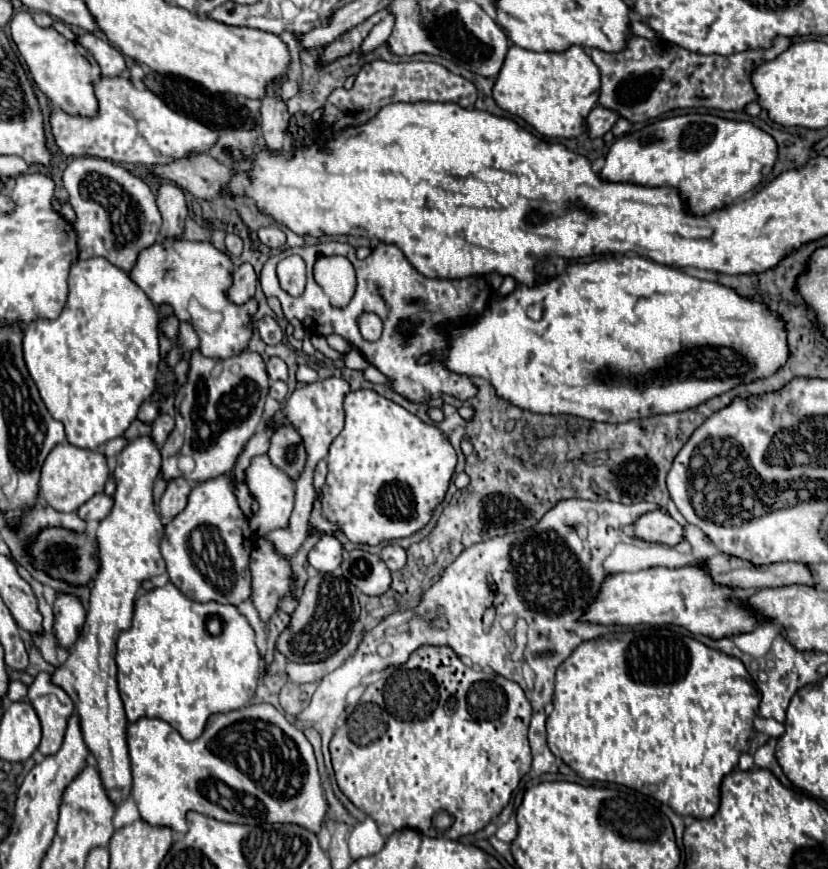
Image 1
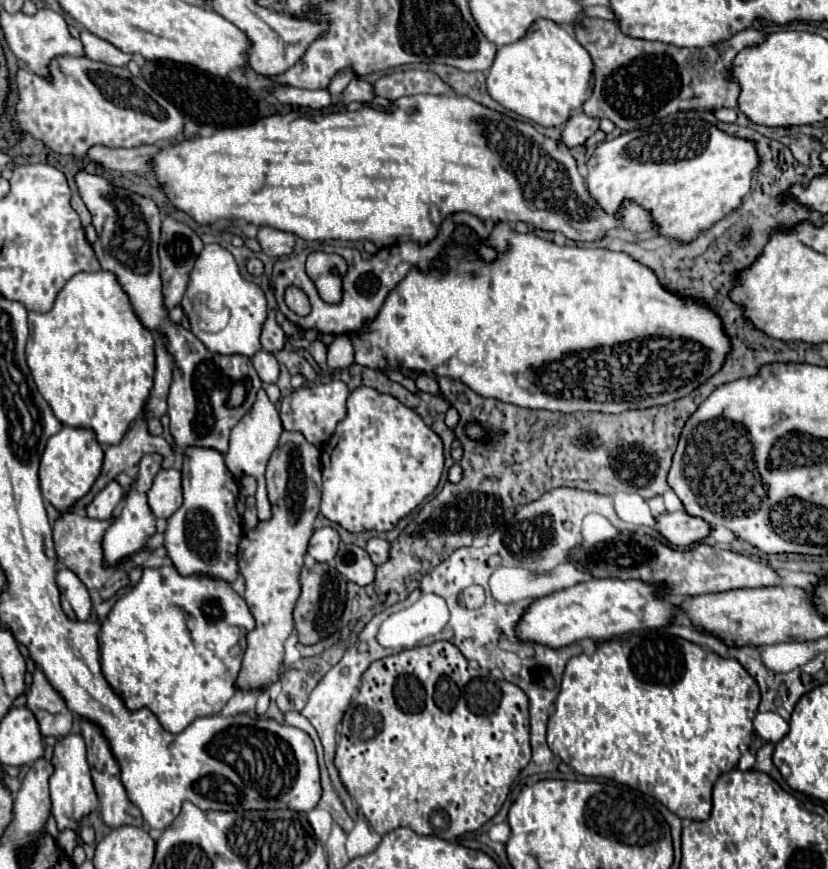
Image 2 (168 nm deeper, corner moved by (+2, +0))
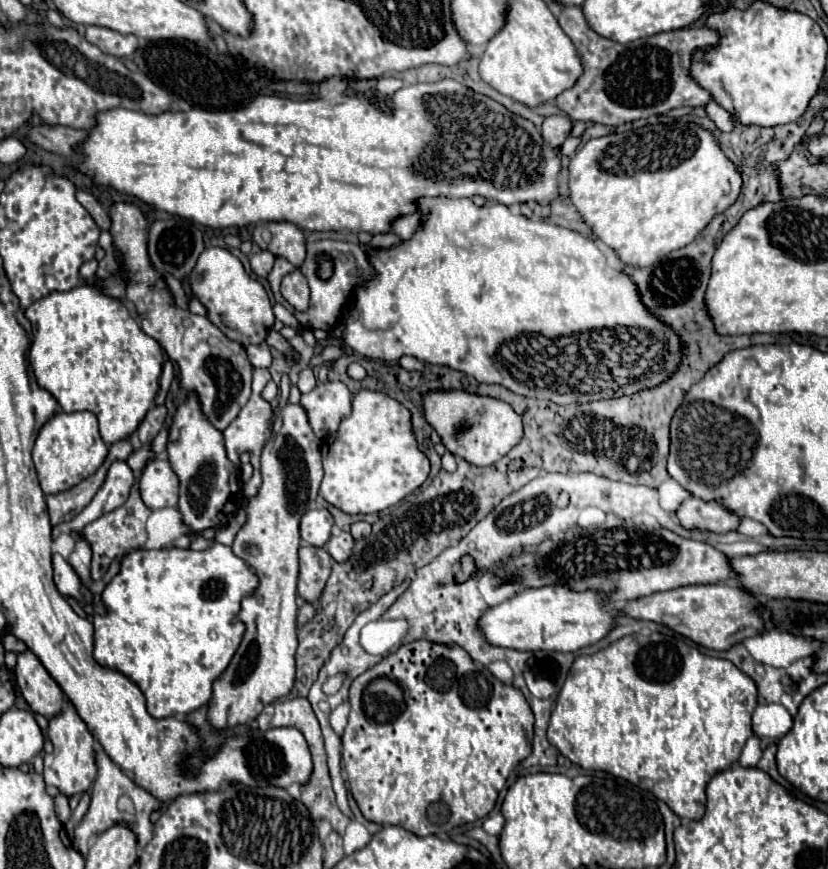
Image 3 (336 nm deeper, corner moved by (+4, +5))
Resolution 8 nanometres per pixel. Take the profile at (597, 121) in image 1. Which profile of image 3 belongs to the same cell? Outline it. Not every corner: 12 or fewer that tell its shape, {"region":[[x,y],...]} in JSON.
{"region":[[561,113],[543,121],[541,133],[553,149],[571,135],[573,121]]}

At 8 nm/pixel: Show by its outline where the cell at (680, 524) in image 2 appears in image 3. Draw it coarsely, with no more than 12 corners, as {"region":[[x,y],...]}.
{"region":[[697,497],[675,511],[683,529],[733,531],[739,517]]}

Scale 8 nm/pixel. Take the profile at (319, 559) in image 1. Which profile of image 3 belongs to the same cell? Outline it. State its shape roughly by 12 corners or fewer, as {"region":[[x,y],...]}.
{"region":[[327,509],[301,517],[301,539],[323,547],[333,529]]}

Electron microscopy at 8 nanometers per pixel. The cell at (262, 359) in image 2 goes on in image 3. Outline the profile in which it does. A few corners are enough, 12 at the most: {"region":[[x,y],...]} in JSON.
{"region":[[267,343],[249,345],[247,355],[253,367],[271,367]]}

